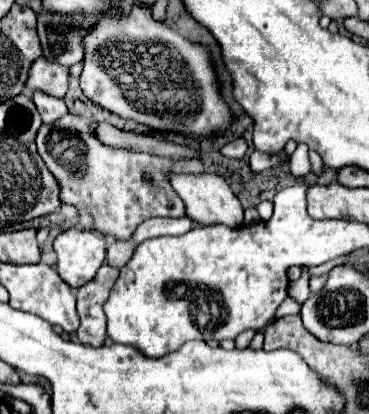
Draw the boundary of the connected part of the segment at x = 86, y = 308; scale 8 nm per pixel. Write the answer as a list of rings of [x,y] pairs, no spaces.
[[[101,266],[91,282],[77,290],[77,312],[81,318],[81,326],[77,330],[77,338],[81,344],[103,346],[105,334],[105,312],[103,304],[109,298],[113,284],[119,278],[119,270],[111,266]]]

